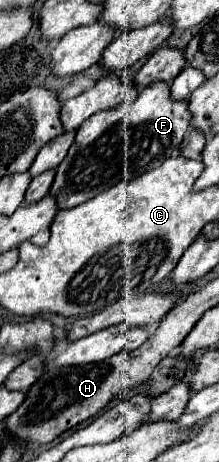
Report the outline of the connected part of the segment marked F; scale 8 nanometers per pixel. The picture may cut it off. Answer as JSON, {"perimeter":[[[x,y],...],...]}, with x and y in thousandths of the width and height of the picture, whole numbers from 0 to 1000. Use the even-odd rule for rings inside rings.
{"perimeter":[[[763,175],[671,184],[607,223],[553,223],[525,236],[452,240],[352,279],[352,301],[260,361],[224,422],[260,431],[279,452],[352,448],[425,422],[516,405],[516,396],[553,396],[553,387],[607,387],[699,361],[726,361],[763,340],[817,331],[863,262],[863,223],[799,219],[772,201]]]}

